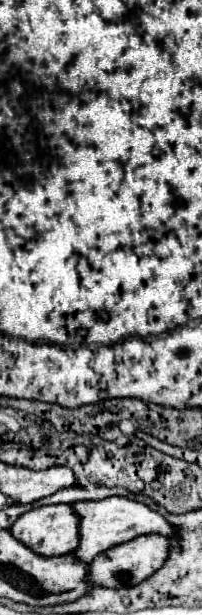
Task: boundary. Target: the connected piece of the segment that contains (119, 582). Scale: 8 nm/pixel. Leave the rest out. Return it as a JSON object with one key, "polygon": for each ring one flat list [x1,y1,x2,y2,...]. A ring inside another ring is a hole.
{"polygon":[[145,534,137,536,129,542,117,544,99,556,95,556,87,564,87,580,95,586,105,586,105,588,127,588,143,582,153,574,155,570,161,568,161,562,165,562,165,554,169,554,169,540,159,534]]}

